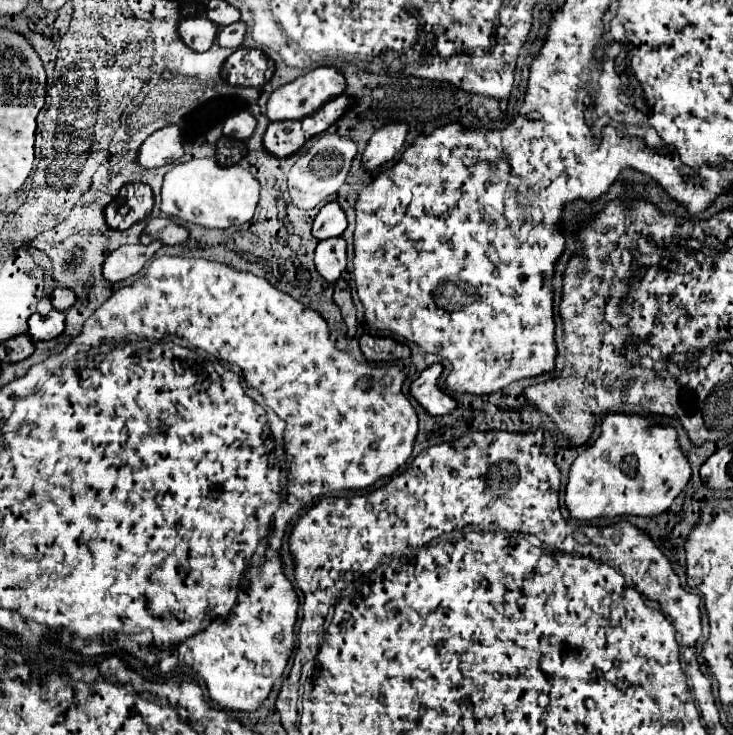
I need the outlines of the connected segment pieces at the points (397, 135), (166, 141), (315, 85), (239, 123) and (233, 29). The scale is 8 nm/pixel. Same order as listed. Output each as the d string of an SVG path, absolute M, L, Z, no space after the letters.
M387 124L381 130L377 130L363 152L361 166L369 172L385 166L389 160L395 158L395 154L401 152L405 136L407 124Z
M165 126L153 132L139 148L135 164L141 170L153 170L171 164L183 156L183 138L179 126Z
M321 66L305 76L299 76L297 80L277 88L271 92L269 100L267 100L267 118L271 122L277 120L301 120L305 116L315 114L325 102L329 102L331 98L339 96L345 90L345 78L341 76L341 72L337 72L335 68L329 66Z
M239 112L239 114L235 114L235 116L225 120L223 134L225 136L235 136L239 140L245 140L245 138L249 138L253 134L255 124L257 122L255 122L255 118L249 112Z
M233 22L229 26L219 28L217 44L223 48L239 48L245 36L245 24L243 22Z

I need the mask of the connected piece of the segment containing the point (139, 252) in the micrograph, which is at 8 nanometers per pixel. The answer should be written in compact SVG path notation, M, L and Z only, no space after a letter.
M157 242L143 246L143 244L135 244L135 246L121 246L115 252L111 252L103 264L103 278L109 282L121 282L133 274L137 274L143 264L155 254L155 250L159 248Z

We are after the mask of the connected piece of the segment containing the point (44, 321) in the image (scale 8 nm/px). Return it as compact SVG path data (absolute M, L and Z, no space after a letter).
M51 310L45 318L41 314L31 314L27 328L29 328L29 336L31 340L53 340L63 332L65 326L65 314Z

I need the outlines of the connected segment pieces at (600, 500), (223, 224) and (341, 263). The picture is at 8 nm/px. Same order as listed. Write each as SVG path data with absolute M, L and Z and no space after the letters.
M609 414L601 422L599 438L581 452L569 472L569 482L565 490L565 506L569 516L575 520L595 520L595 518L615 518L615 516L657 516L665 512L679 492L687 486L691 468L677 444L677 432L673 426L649 426L645 418Z
M213 158L175 164L163 180L161 212L169 218L193 222L205 228L229 228L249 222L259 202L259 182L241 166L221 168Z
M329 238L317 244L315 250L315 268L317 272L329 282L337 282L337 278L341 276L341 272L347 266L347 258L345 258L345 240L339 238Z

